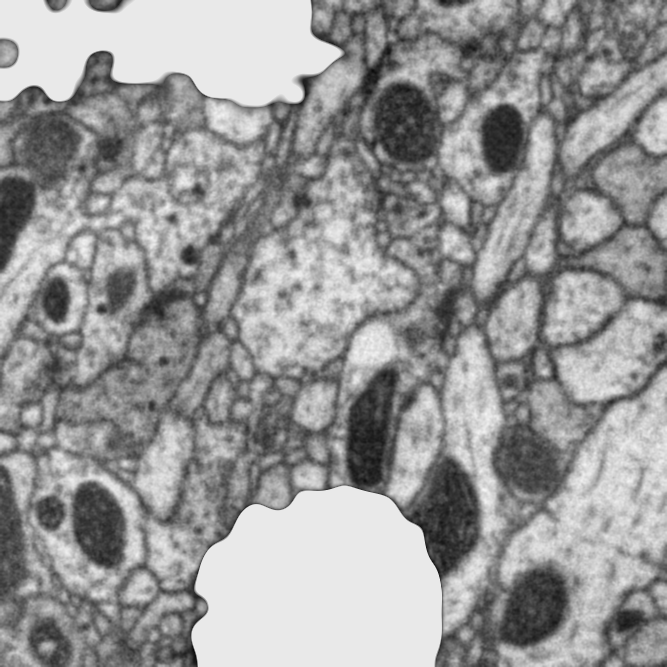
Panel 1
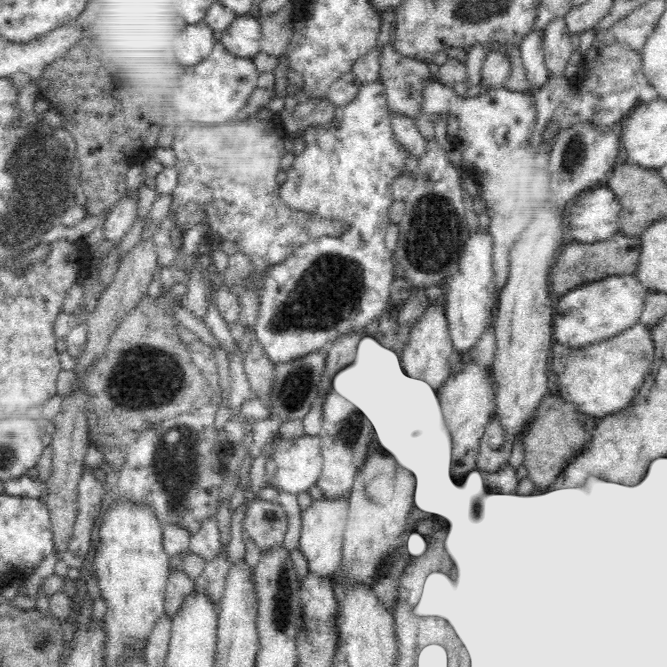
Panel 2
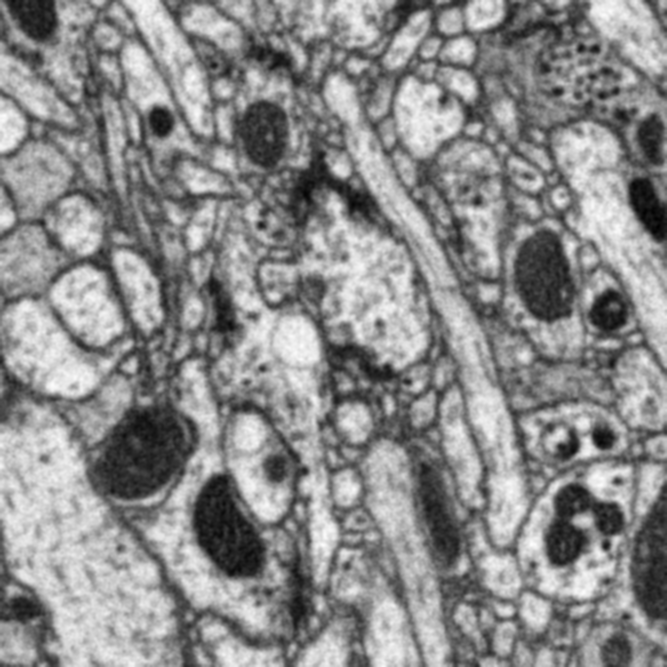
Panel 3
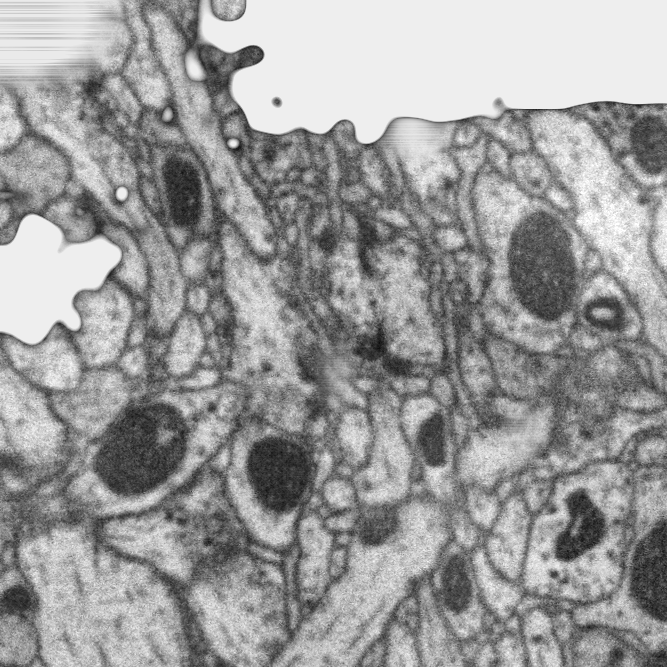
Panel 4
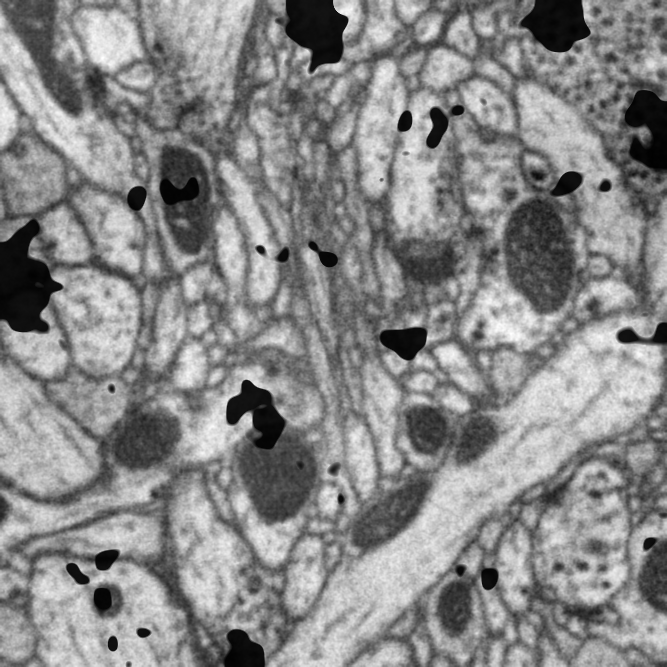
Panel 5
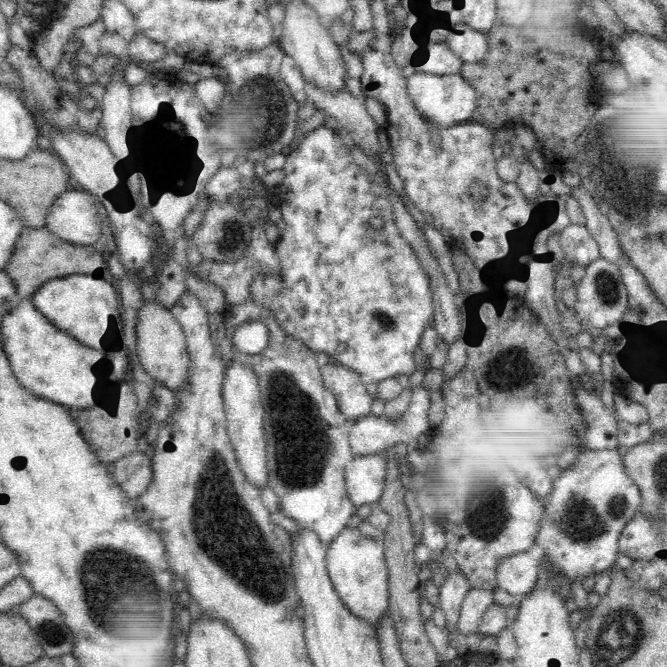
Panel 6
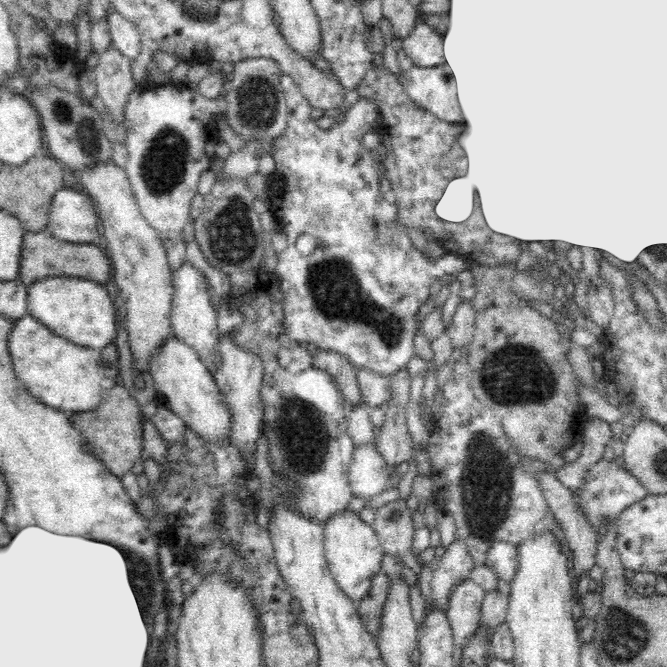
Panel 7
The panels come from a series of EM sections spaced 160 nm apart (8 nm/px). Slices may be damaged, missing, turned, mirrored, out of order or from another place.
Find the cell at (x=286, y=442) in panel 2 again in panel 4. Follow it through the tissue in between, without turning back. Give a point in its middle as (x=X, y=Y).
(x=339, y=494)

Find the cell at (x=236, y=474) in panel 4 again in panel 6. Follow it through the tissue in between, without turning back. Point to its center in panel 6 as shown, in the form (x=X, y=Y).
(x=244, y=412)

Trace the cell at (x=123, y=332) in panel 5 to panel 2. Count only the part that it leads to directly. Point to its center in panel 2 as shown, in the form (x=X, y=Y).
(x=598, y=311)

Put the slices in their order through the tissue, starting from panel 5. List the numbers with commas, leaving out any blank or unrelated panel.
5, 4, 3, 1, 6, 7, 2

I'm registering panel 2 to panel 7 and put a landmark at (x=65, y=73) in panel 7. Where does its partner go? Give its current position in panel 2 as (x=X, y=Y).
(x=601, y=73)

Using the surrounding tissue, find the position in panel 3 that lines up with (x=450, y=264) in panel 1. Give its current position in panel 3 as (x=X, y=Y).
(x=216, y=264)

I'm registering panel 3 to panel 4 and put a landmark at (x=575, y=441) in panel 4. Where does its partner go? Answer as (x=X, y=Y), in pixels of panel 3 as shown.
(x=575, y=441)

